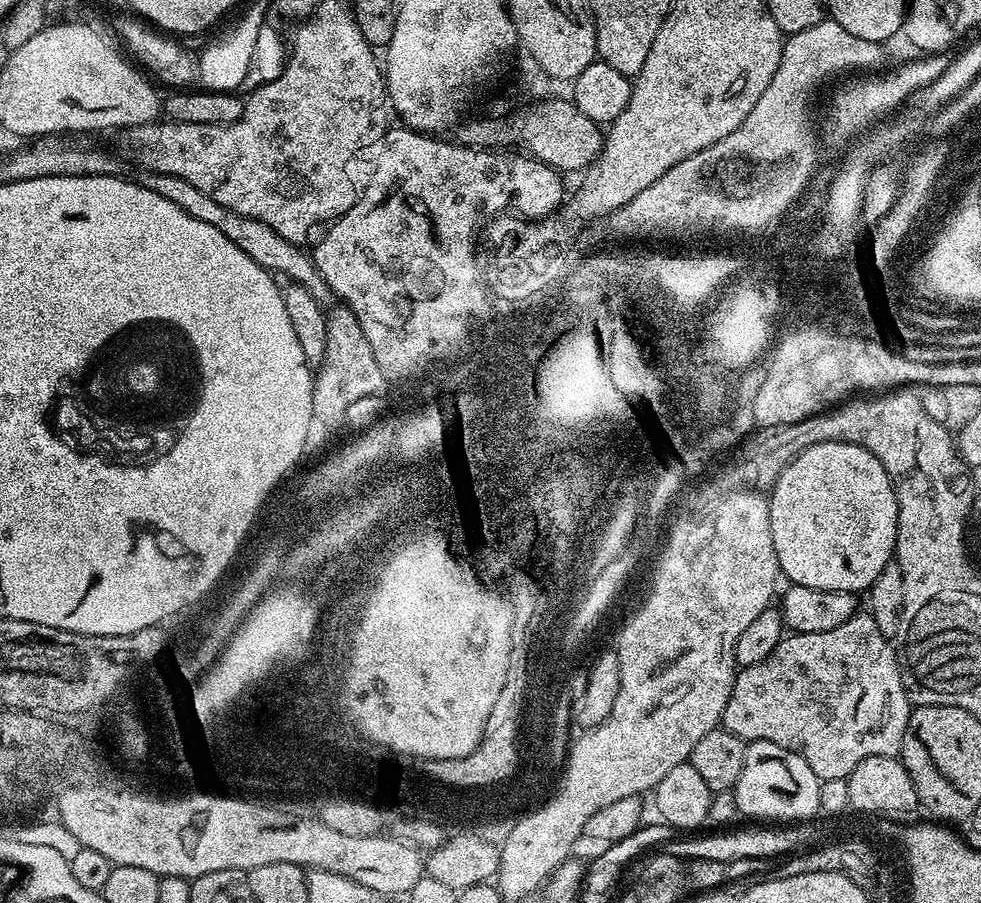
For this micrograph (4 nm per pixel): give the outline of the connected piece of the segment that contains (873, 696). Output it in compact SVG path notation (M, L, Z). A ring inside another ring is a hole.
M860 610L846 622L842 622L842 626L838 626L838 630L826 630L822 634L797 632L785 635L778 642L778 646L774 646L774 650L769 656L762 658L762 662L754 662L754 666L740 668L737 671L734 686L730 690L730 698L726 702L722 727L745 742L753 740L778 742L778 746L798 754L798 758L806 758L806 766L810 766L810 770L814 770L814 774L820 781L829 780L830 778L846 780L864 758L875 755L899 757L902 738L906 734L906 726L908 725L909 711L910 701L902 682L897 649L894 647L893 641L884 637L881 630L878 630L878 625L874 622L872 615L867 611Z

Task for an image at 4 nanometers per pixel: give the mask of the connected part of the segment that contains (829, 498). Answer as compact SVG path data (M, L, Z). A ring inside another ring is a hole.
M828 441L802 450L784 468L779 469L769 498L769 510L770 534L774 538L774 550L780 563L780 570L789 575L793 584L810 586L818 590L846 590L860 594L871 587L875 579L882 573L883 568L893 559L896 550L896 523L898 522L896 495L882 462L878 462L878 458L874 458L874 454L870 454L857 444Z

